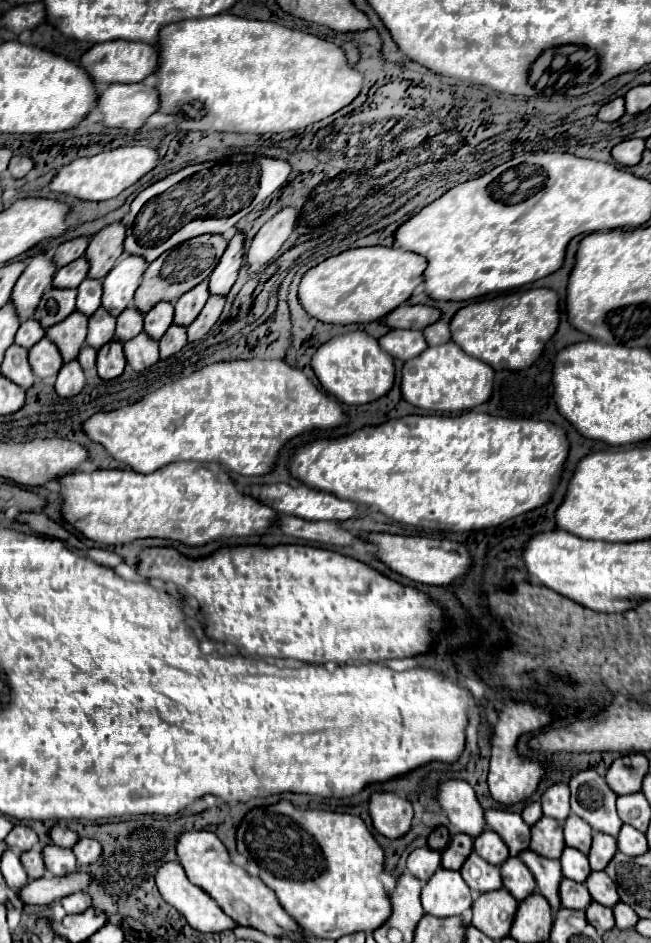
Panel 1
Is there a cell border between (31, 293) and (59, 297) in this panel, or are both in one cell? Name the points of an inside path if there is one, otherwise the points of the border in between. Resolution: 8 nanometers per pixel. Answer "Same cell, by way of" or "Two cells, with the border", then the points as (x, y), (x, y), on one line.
Two cells, with the border (33, 317), (35, 308), (39, 305), (39, 302), (41, 301), (43, 294), (52, 285)

